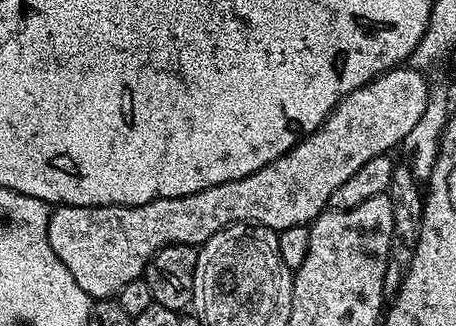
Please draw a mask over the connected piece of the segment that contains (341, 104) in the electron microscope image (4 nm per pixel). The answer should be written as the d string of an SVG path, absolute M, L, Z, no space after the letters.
M407 64L386 70L367 85L349 92L349 96L345 96L331 109L330 116L312 134L307 134L293 148L289 148L289 152L241 180L229 180L189 196L154 198L149 204L136 206L56 205L51 211L47 229L49 244L61 264L69 268L69 276L73 276L73 280L85 288L92 300L111 300L118 296L125 284L144 277L148 260L166 246L185 244L198 248L217 232L227 226L235 226L238 222L267 226L276 232L294 226L307 226L328 209L333 192L337 192L337 188L341 188L341 184L345 184L345 180L349 180L357 168L362 168L369 164L369 160L382 154L390 155L394 146L395 149L402 147L405 136L409 136L417 120L421 120L427 103L431 101L433 90L427 87L427 78L424 71Z

